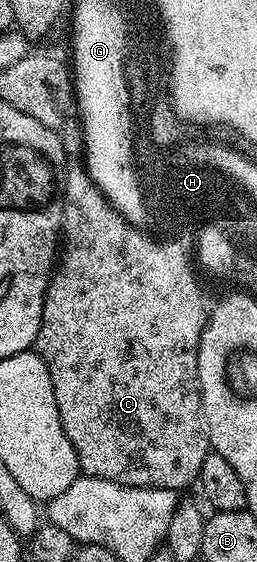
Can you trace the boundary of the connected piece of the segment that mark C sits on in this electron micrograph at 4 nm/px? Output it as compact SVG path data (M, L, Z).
M81 163L70 164L64 168L64 196L66 192L66 204L61 205L60 208L60 232L64 237L64 247L60 252L60 263L57 265L56 271L53 273L50 287L46 289L46 301L42 307L42 325L38 331L38 338L36 341L36 351L42 357L43 362L46 363L50 370L50 377L54 386L54 393L56 394L56 404L60 410L60 418L64 430L68 434L68 438L72 442L72 446L78 454L78 467L87 476L99 476L105 480L115 479L120 484L130 484L134 488L173 488L181 490L185 484L193 485L198 478L198 471L200 466L204 466L204 458L208 451L208 437L206 429L202 423L202 392L198 389L198 343L202 337L202 332L206 328L206 321L208 319L208 304L202 301L202 292L198 289L198 280L194 277L194 272L190 269L192 266L191 257L183 258L181 254L169 254L163 250L158 249L157 245L150 244L149 241L141 238L140 230L124 217L119 214L115 208L106 200L105 194L98 189L96 182L92 182L92 178L88 175L85 167Z

